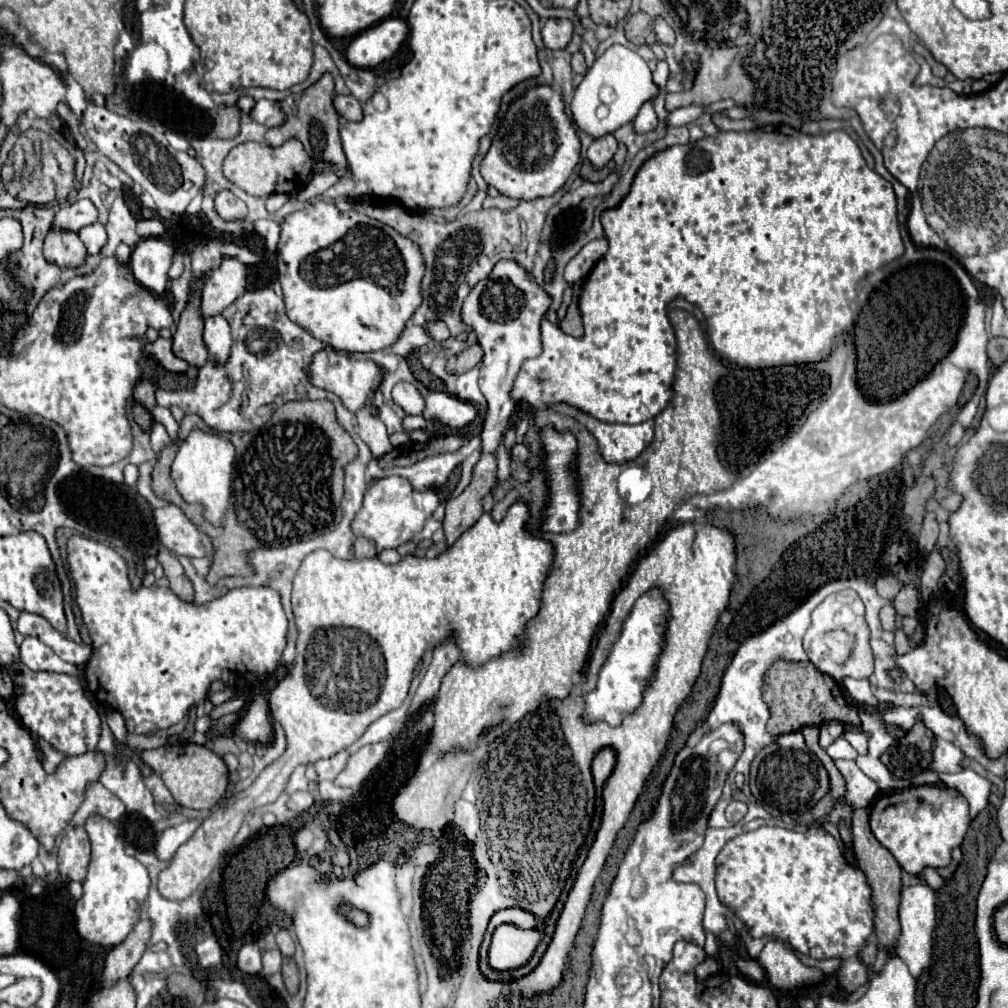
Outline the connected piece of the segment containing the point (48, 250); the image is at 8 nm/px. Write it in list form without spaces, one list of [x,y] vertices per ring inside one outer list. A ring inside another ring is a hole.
[[[52,227],[44,239],[44,257],[60,267],[76,267],[86,259],[86,247],[74,231]]]

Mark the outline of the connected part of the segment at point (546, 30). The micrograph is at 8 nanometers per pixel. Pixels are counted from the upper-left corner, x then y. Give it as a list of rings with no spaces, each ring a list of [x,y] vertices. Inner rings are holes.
[[[548,19],[542,27],[542,39],[548,49],[564,49],[574,33],[570,19]]]

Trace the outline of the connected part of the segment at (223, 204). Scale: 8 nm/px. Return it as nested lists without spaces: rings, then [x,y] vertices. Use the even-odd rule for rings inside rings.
[[[224,189],[216,195],[216,211],[222,219],[230,221],[230,219],[244,219],[246,217],[246,203],[242,199],[238,199],[232,191]]]

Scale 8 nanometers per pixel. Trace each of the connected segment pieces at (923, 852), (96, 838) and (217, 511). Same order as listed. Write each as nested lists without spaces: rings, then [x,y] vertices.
[[[938,785],[904,789],[900,793],[880,797],[870,813],[870,827],[876,839],[890,849],[900,867],[912,875],[920,875],[924,867],[944,867],[950,853],[958,847],[970,827],[968,803],[956,791]]]
[[[92,815],[84,823],[84,827],[90,835],[92,857],[82,883],[84,893],[78,899],[78,933],[90,943],[118,945],[132,933],[132,929],[140,921],[142,909],[148,899],[150,877],[142,863],[124,853],[120,837],[114,833],[112,825],[104,821],[104,817]]]
[[[196,429],[190,433],[184,445],[178,447],[178,453],[172,463],[170,477],[174,479],[178,493],[186,503],[202,505],[204,519],[214,527],[224,525],[224,515],[230,507],[235,462],[236,451],[230,441],[220,434]]]

